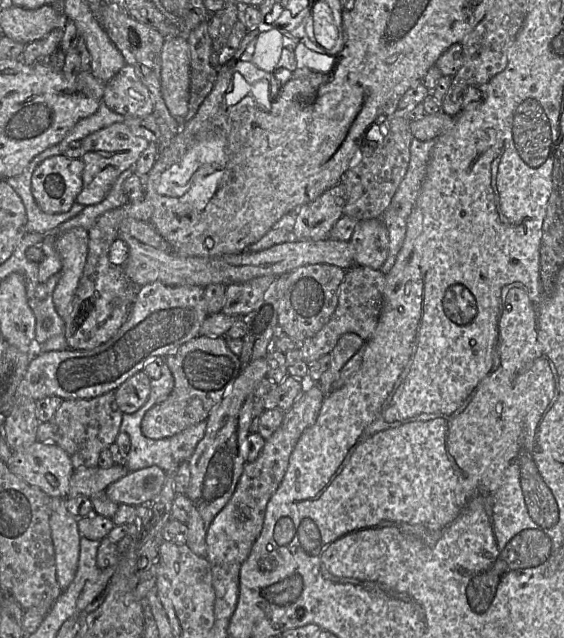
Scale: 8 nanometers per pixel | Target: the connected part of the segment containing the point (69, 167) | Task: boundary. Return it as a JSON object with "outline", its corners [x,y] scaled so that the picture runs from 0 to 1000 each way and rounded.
{"outline":[[[115,241],[87,246],[71,255],[55,284],[57,306],[69,326],[85,335],[121,332],[147,295],[147,268],[149,254],[144,248],[122,248]]]}

